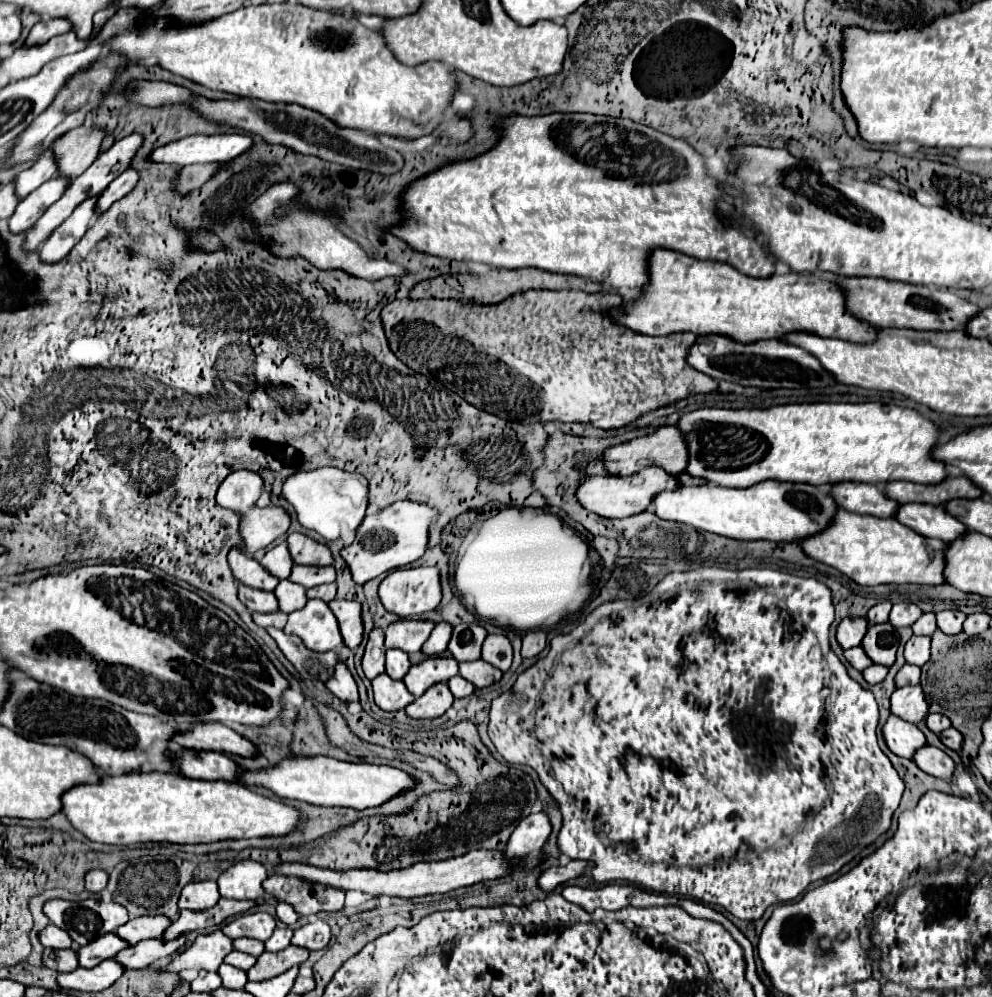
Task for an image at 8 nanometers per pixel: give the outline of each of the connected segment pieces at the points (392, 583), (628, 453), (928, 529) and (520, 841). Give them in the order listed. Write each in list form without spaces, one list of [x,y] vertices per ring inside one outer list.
[[[399,567],[381,581],[377,593],[383,607],[399,617],[431,611],[441,601],[439,571],[435,567]]]
[[[663,425],[663,427],[655,429],[653,435],[635,437],[631,441],[607,447],[603,451],[603,465],[607,467],[609,475],[633,475],[633,473],[641,471],[647,465],[663,467],[667,473],[675,475],[675,473],[685,471],[685,465],[687,465],[687,447],[685,447],[685,441],[683,441],[683,437],[679,435],[679,431],[675,427]]]
[[[905,503],[899,505],[899,515],[895,515],[899,523],[905,523],[905,527],[911,527],[913,531],[919,531],[925,537],[941,539],[945,543],[951,543],[959,535],[963,535],[967,529],[961,521],[951,517],[941,505],[923,505],[923,503]]]
[[[543,811],[531,813],[511,833],[511,839],[507,841],[507,847],[503,851],[505,859],[537,857],[541,853],[543,843],[549,837],[549,833],[551,833],[551,823],[549,823],[547,815]]]

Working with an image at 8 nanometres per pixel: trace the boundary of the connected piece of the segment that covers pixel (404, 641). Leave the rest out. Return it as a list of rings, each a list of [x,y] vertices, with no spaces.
[[[399,619],[385,629],[385,647],[401,649],[405,653],[421,651],[433,627],[435,623],[425,619]]]

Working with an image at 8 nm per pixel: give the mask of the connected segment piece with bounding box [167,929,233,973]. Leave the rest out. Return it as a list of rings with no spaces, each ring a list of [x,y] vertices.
[[[221,929],[199,935],[195,943],[173,957],[173,961],[167,965],[167,971],[181,973],[183,969],[207,969],[207,971],[217,971],[219,965],[223,963],[223,957],[233,951],[233,941],[223,935]]]

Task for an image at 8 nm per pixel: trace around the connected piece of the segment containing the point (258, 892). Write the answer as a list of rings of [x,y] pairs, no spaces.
[[[243,859],[225,869],[219,879],[219,893],[227,899],[257,899],[263,897],[261,883],[267,879],[267,869],[251,859]]]

